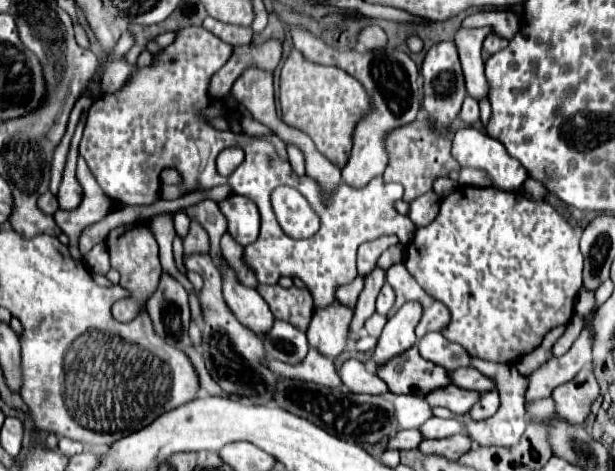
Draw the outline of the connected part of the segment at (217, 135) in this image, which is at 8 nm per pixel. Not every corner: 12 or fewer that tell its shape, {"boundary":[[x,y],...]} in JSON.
{"boundary":[[182,28],[150,66],[94,100],[80,142],[130,206],[218,186],[244,138],[206,120],[232,46]]}

